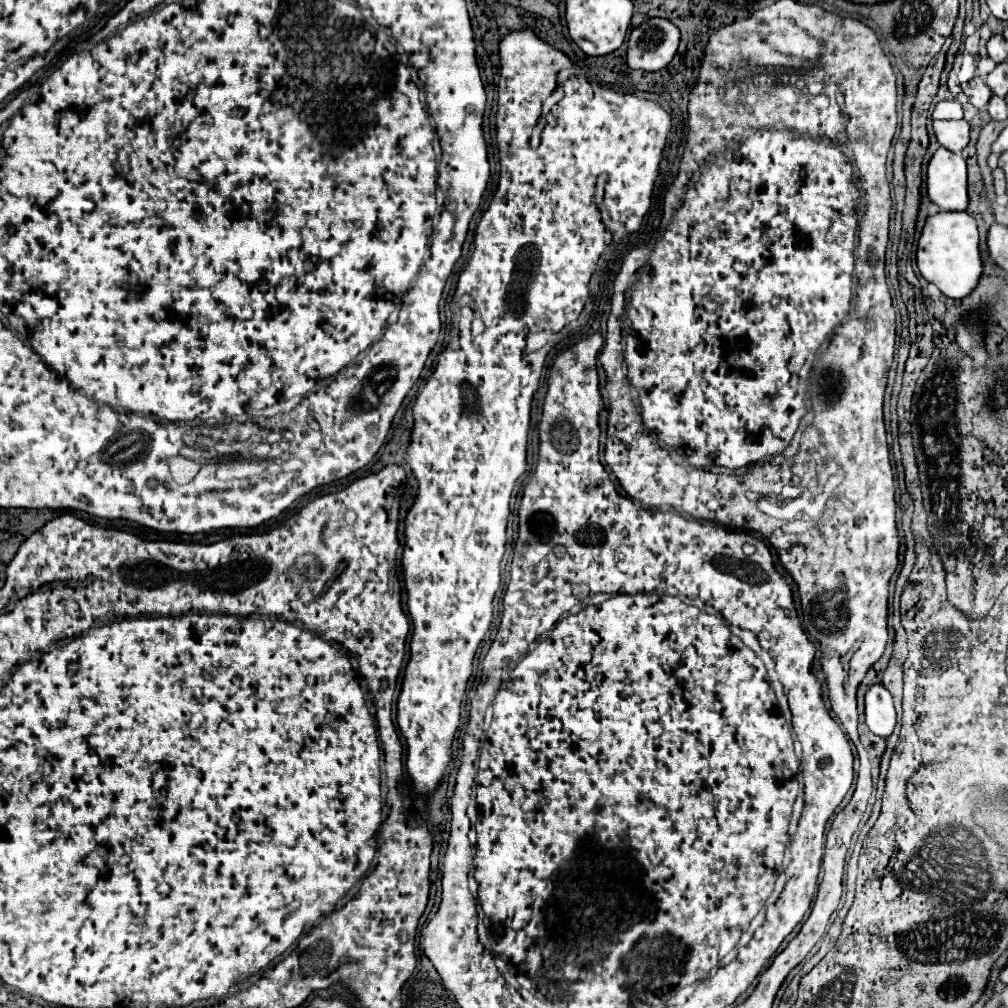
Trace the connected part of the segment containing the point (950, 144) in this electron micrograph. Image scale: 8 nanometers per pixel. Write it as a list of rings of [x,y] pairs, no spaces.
[[[960,119],[960,121],[934,121],[934,133],[936,133],[938,143],[954,153],[960,153],[970,141],[970,125],[964,119]]]

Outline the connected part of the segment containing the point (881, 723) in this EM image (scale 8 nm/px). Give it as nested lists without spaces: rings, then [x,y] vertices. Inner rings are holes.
[[[880,683],[868,687],[864,695],[864,713],[868,729],[878,737],[888,737],[896,725],[896,711],[892,703],[892,695]]]

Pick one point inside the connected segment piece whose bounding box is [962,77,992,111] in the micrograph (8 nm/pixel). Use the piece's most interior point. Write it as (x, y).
(977, 91)

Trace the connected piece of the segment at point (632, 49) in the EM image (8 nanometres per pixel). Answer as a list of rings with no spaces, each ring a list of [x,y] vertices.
[[[652,17],[632,29],[628,41],[628,65],[642,71],[666,67],[678,51],[680,31],[670,19]]]

